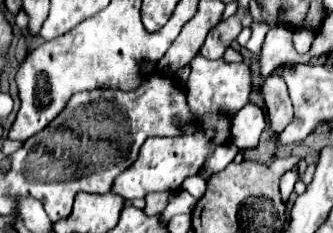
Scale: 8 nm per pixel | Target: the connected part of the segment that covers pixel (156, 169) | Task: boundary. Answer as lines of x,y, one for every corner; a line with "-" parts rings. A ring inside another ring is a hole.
196,55
190,61
190,77
186,83
186,101
190,107
190,113
194,117
194,125
198,127
192,135
182,137
160,137
160,139
148,139
138,159
116,177
112,193
122,195
126,201
144,199
148,193
154,191
178,191
182,181
190,175
196,175
204,161
212,155
212,149
220,145
228,145
232,139
232,119
234,115
250,103
250,95
254,93
252,83
252,69
246,63
228,63
224,59
204,59
202,55

